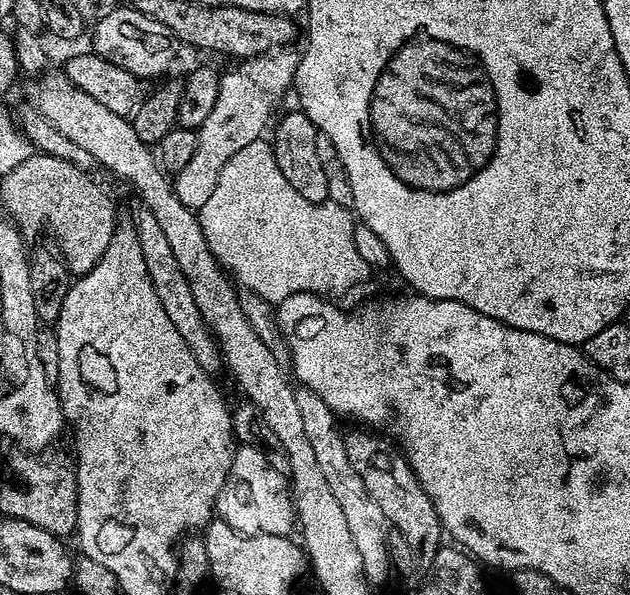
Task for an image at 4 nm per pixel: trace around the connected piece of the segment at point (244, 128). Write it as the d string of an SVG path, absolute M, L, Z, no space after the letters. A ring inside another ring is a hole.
M280 49L258 55L255 59L244 59L241 65L236 66L239 68L222 72L217 105L213 105L213 113L209 113L209 117L205 117L205 121L197 128L197 150L189 165L173 175L177 197L192 211L198 213L205 201L213 197L213 189L217 189L217 181L229 159L268 134L273 123L271 114L279 98L286 91L290 92L295 82L300 52L291 50L295 49Z

